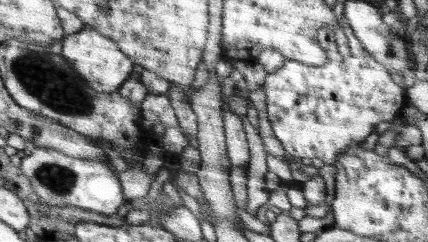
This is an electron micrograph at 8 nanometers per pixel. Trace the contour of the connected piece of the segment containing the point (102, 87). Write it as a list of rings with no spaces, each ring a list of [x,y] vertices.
[[[85,27],[77,33],[65,36],[62,40],[62,55],[72,62],[78,75],[81,75],[81,78],[99,94],[118,91],[133,71],[133,60],[121,50],[118,42],[91,27]]]

